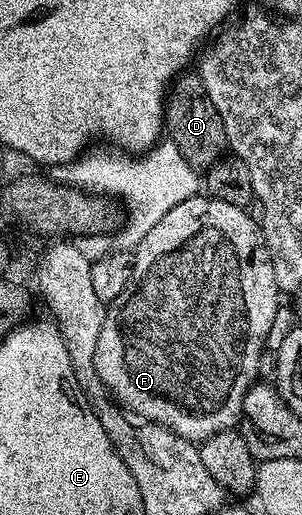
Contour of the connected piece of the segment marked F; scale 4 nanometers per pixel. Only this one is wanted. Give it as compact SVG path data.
M198 195L187 199L183 203L179 203L175 207L171 207L171 211L167 211L167 215L163 215L163 219L159 219L159 223L155 223L155 227L151 227L151 231L147 231L145 238L135 247L135 252L132 254L133 270L131 271L131 279L127 283L127 287L123 287L121 294L114 301L108 302L105 310L105 318L103 319L103 331L99 331L99 343L95 343L95 371L99 371L99 379L103 379L103 383L107 386L109 392L113 394L113 400L130 414L138 413L138 415L133 415L136 415L141 421L151 421L154 425L167 427L175 435L179 435L183 439L194 443L203 442L208 437L224 429L234 428L242 420L241 409L243 407L244 397L247 395L248 389L258 380L257 368L261 365L261 352L264 351L265 340L268 339L269 332L272 331L273 324L277 321L277 296L279 296L279 290L275 283L275 271L271 263L271 255L269 254L269 248L265 242L265 235L261 231L258 218L254 214L252 217L248 213L249 211L248 208L240 205L232 205L231 203L223 203L217 197L210 197L208 195Z

